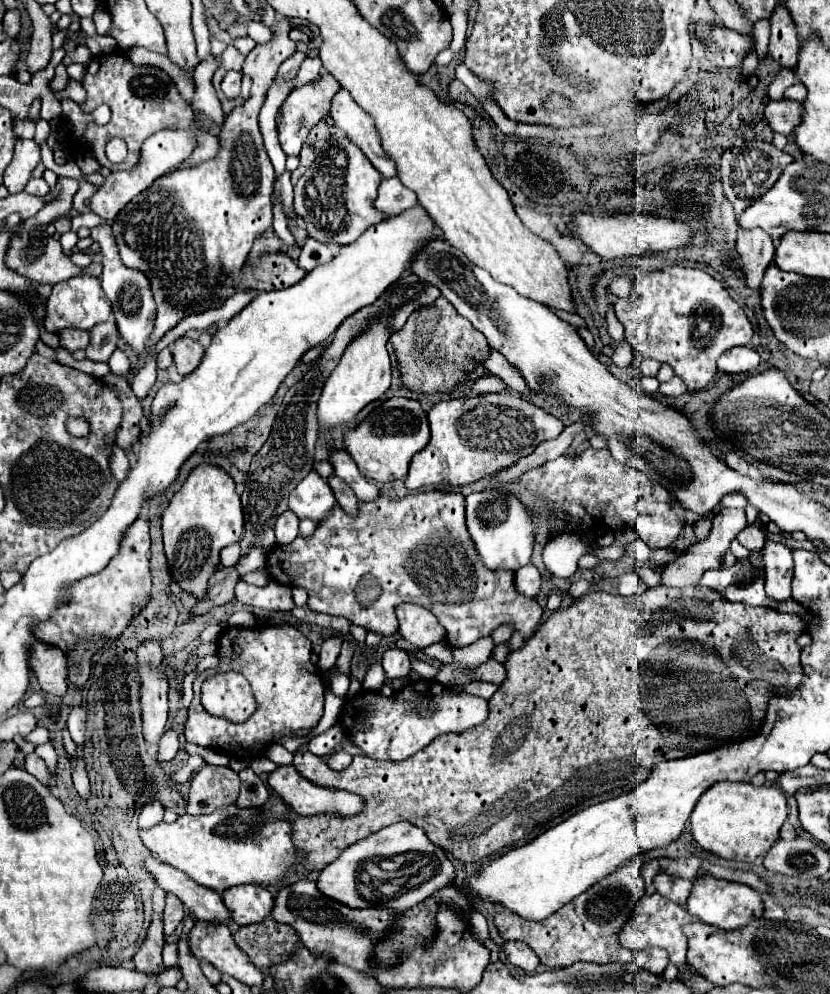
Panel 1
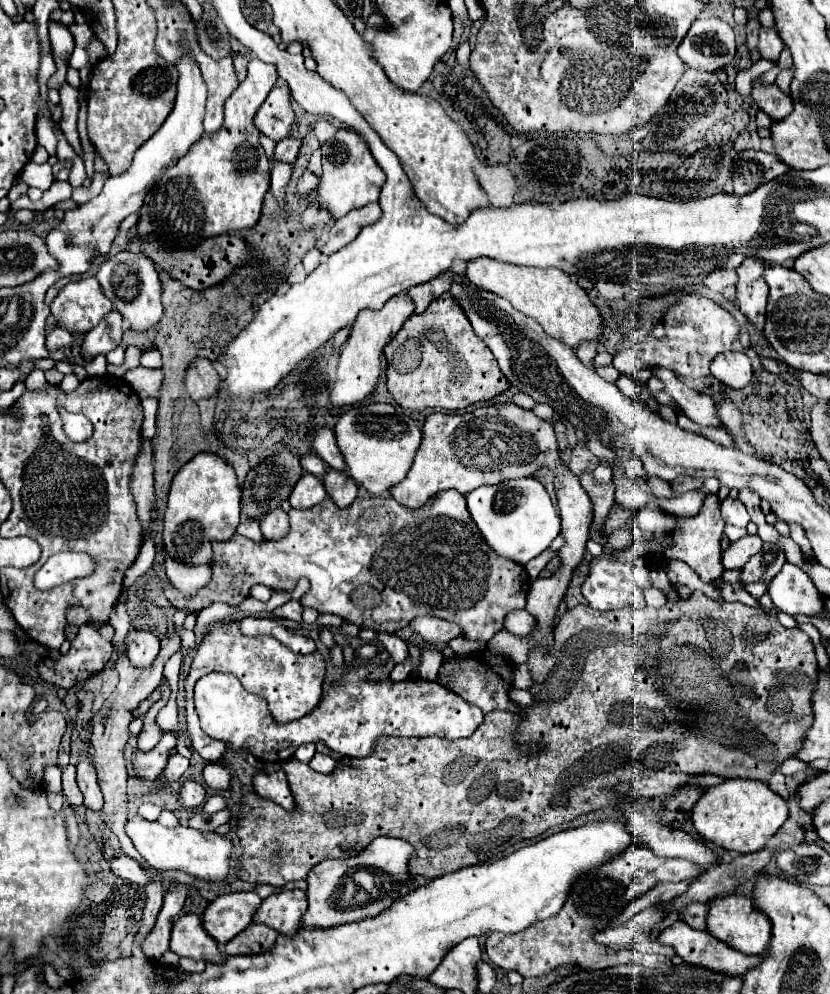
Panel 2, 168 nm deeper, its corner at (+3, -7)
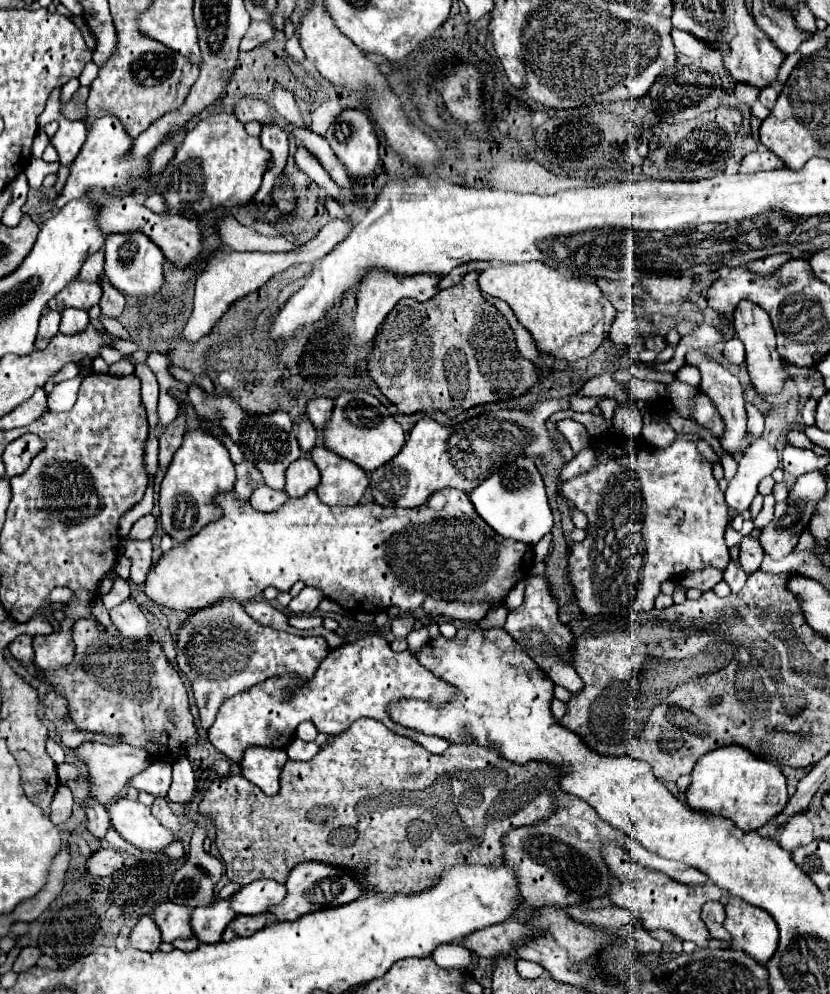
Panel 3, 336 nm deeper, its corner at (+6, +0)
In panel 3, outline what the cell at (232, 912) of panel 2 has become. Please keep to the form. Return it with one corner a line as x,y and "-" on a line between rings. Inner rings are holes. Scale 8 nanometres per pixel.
216,897
210,905
194,909
190,925
194,935
202,943
218,943
222,939
224,929
236,917
230,903
232,903
232,897
226,897
226,899

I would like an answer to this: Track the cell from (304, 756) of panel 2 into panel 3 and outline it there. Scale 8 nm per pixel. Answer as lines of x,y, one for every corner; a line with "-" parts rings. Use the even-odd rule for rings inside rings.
304,721
304,723
298,727
296,735
298,735
302,741
314,741
316,735
318,735
318,731
316,731
316,727
314,727
310,721

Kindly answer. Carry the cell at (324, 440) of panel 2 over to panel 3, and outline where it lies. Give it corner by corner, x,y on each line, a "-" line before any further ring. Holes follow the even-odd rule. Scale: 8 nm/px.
316,397
308,403
306,415
308,415
308,419
312,421
312,425
316,427
318,433
324,431
328,419
332,417
332,407
334,407
332,399
326,399
326,397

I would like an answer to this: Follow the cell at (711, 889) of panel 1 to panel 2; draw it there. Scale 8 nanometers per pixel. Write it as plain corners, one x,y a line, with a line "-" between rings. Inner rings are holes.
731,894
731,896
723,896
723,898
709,902
707,932
743,954
763,956
765,948
771,940
771,920
767,920
767,916
763,916
763,912
753,908
751,898
747,898
743,894

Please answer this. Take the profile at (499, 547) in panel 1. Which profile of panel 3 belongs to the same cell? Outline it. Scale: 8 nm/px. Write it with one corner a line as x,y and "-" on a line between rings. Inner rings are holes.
518,457
514,463
504,465
492,477
482,481
470,493
470,501
476,513
504,539
522,541
534,547
554,527
554,519
552,519
542,477
534,461
530,461
530,457

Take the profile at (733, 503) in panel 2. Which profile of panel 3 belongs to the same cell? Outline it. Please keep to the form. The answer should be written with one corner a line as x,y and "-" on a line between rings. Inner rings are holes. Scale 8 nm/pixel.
756,439
740,459
736,475
728,481
728,487
724,491
726,505
738,513
744,513
758,493
760,479
772,473
778,465
778,451
764,439

